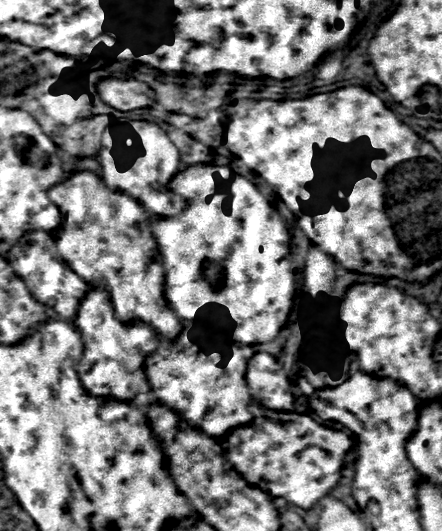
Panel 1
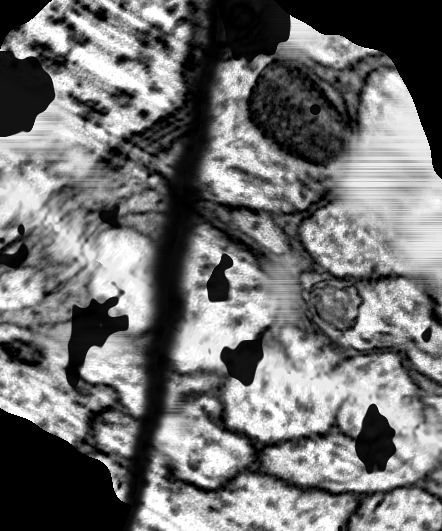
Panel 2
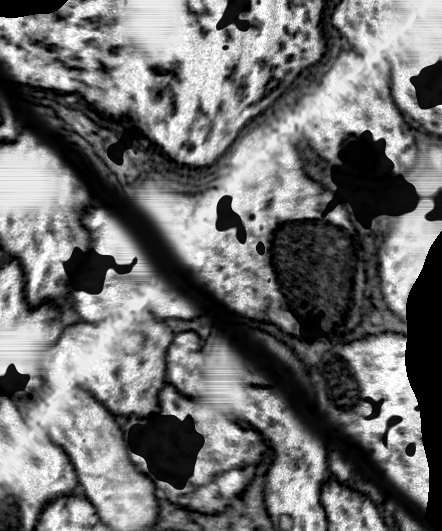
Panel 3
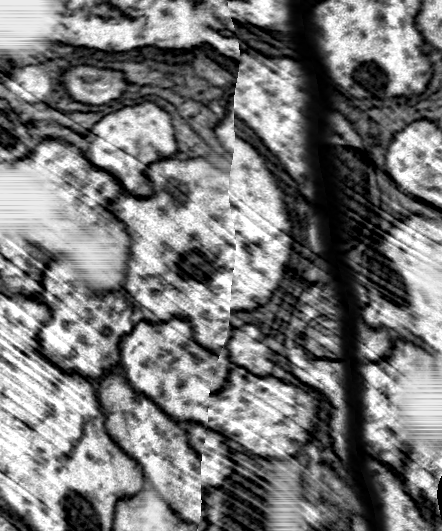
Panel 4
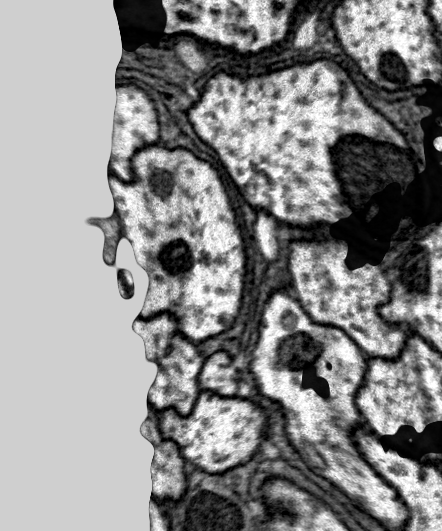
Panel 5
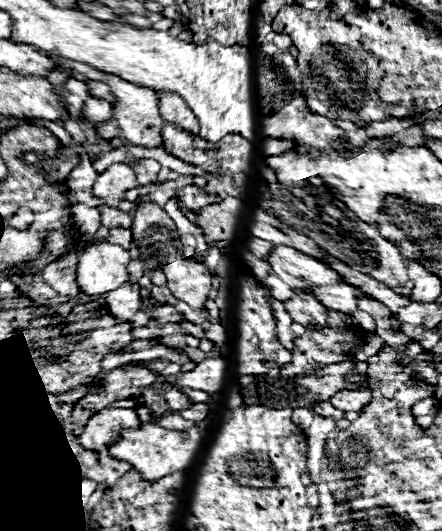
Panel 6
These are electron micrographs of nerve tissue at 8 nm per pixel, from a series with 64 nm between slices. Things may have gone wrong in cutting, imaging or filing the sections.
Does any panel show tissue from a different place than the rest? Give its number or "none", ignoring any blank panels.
6

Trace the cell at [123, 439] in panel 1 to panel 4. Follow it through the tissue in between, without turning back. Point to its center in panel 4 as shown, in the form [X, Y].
[45, 436]

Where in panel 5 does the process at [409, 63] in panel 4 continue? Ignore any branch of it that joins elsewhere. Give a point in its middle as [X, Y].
[383, 23]

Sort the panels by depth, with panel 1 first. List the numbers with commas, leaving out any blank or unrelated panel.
1, 2, 3, 4, 5

